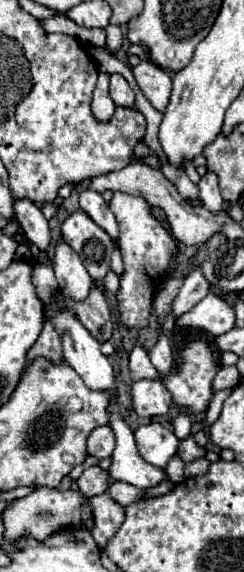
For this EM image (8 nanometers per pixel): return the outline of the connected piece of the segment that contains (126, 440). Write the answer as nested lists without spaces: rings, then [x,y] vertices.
[[[113,397],[113,403],[109,405],[109,415],[111,415],[111,429],[113,429],[115,437],[117,437],[117,445],[115,445],[115,451],[111,455],[113,463],[109,467],[111,479],[129,483],[129,485],[139,487],[139,489],[157,487],[161,481],[165,481],[167,479],[165,469],[147,463],[139,455],[135,439],[133,439],[133,431],[121,419],[121,415],[117,411],[115,397]]]

